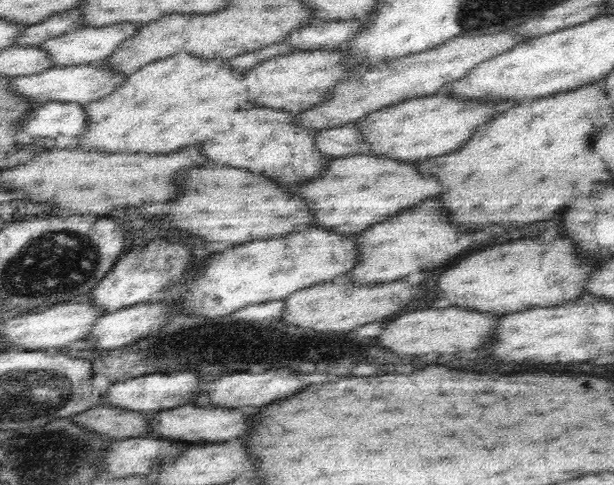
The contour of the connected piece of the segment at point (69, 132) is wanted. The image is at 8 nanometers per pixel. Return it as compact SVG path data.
M51 102L36 106L21 120L23 132L39 138L81 137L87 132L87 113L79 104Z

